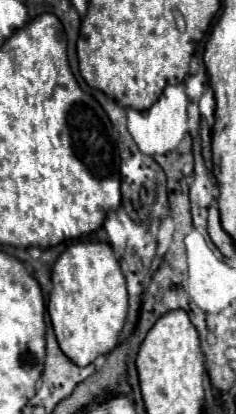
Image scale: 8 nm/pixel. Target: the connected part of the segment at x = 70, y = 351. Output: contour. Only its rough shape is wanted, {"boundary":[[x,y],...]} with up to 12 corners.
{"boundary":[[107,243],[53,265],[59,347],[91,365],[119,343],[127,289]]}

